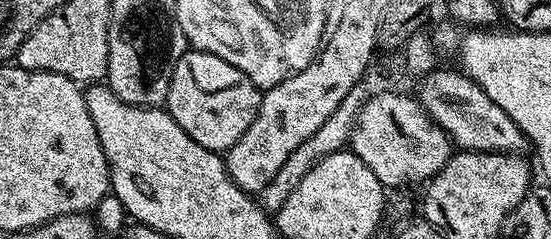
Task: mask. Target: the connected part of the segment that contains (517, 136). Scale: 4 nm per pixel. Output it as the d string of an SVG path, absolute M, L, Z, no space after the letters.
M441 66L420 77L421 94L419 94L419 101L425 108L425 113L449 135L449 139L462 152L524 153L526 151L524 148L528 149L530 142L523 134L523 130L519 130L519 126L515 126L515 122L511 122L509 115L495 102L491 102L491 98L487 98L487 94L483 94L483 90L470 76L465 75L464 71L456 71L452 72L451 69Z

